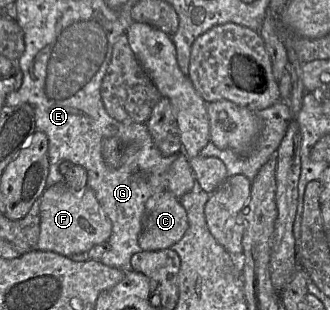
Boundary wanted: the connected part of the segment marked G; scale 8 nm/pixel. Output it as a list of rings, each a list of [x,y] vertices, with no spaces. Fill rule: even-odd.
[[[99,96],[99,102],[94,101],[96,107],[91,107],[96,123],[93,130],[83,141],[80,157],[88,157],[87,162],[79,163],[87,171],[87,185],[95,196],[112,223],[112,232],[107,243],[107,251],[100,261],[110,267],[117,268],[124,273],[131,271],[131,257],[140,252],[138,240],[143,229],[143,216],[147,200],[155,193],[166,190],[166,173],[170,165],[177,158],[176,154],[164,156],[155,146],[146,123],[124,123],[112,118],[106,111]],[[115,137],[123,141],[126,147],[125,162],[118,168],[109,167],[102,156],[102,142],[106,138]]]

